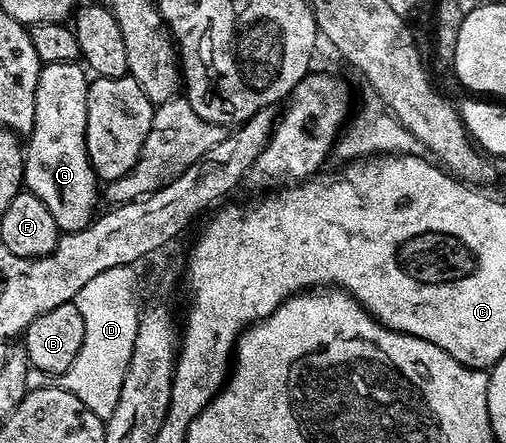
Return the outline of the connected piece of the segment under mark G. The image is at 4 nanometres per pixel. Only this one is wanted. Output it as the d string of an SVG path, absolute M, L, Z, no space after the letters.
M77 61L48 62L43 65L36 84L34 127L24 146L22 176L25 189L44 200L44 208L52 212L62 232L82 230L89 226L99 209L100 179L86 151L86 117L91 79L86 78L85 73L87 71Z

